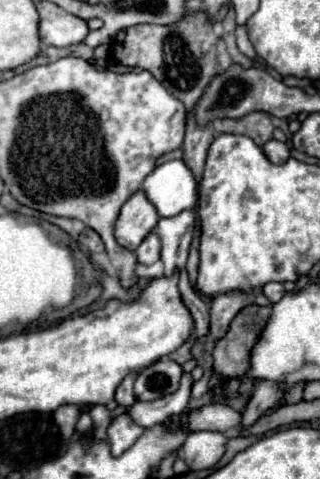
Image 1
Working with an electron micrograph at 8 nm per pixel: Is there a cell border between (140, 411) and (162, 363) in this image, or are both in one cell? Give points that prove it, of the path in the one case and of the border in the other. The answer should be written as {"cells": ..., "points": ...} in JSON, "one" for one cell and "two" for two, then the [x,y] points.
{"cells":"two","points":[[136,400],[145,402],[157,401],[159,398],[168,396],[169,394],[173,394],[173,392],[176,392],[179,389],[180,381],[184,373]]}

